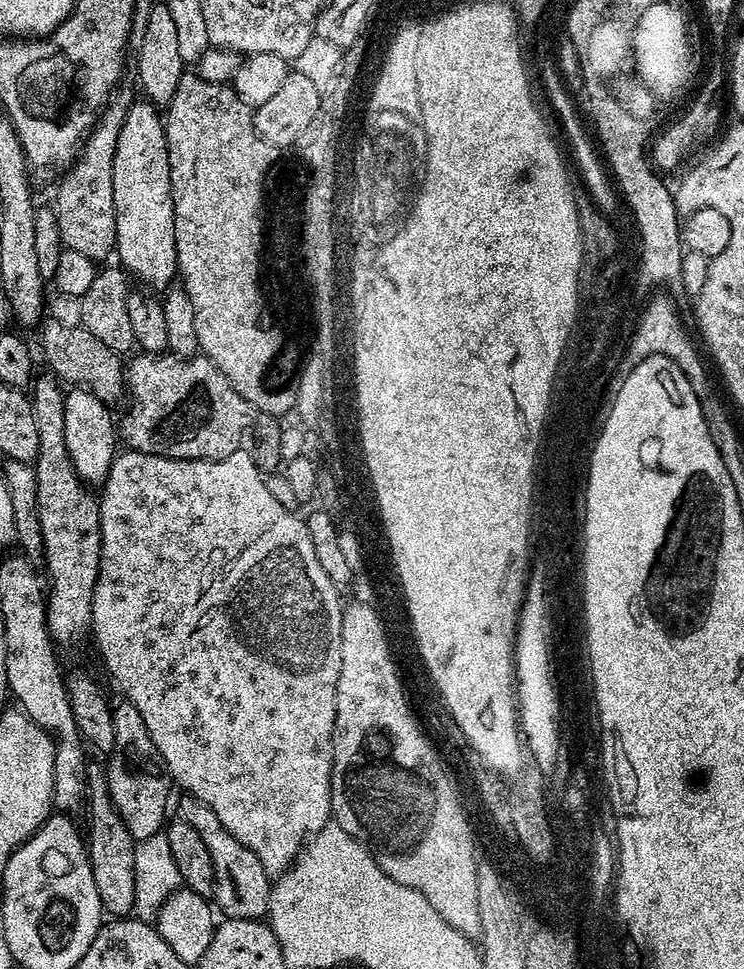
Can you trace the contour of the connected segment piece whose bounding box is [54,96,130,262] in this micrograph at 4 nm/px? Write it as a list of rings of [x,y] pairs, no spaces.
[[[120,96],[112,105],[109,103],[103,109],[100,121],[91,125],[90,131],[82,141],[82,147],[78,155],[72,161],[70,167],[63,173],[64,181],[56,192],[56,217],[58,218],[58,230],[64,239],[65,248],[78,250],[78,254],[86,254],[86,258],[97,262],[104,262],[108,255],[113,255],[116,247],[116,207],[114,206],[114,154],[118,146],[118,134],[124,125],[124,119],[128,113],[129,97]]]

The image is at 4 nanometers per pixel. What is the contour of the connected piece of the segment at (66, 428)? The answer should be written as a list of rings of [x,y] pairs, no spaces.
[[[72,388],[65,393],[63,410],[63,434],[75,472],[90,486],[103,485],[116,457],[114,444],[116,440],[118,442],[116,422],[109,412],[111,409],[90,390]]]

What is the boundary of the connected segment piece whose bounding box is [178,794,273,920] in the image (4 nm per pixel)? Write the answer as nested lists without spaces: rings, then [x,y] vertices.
[[[187,794],[181,795],[179,819],[190,822],[194,830],[206,842],[206,850],[210,850],[210,858],[214,866],[215,882],[212,884],[211,899],[215,907],[224,911],[223,915],[230,920],[258,920],[267,913],[268,899],[272,893],[273,881],[270,879],[269,872],[262,866],[262,862],[226,826],[218,820],[218,814],[210,810],[198,798]]]

